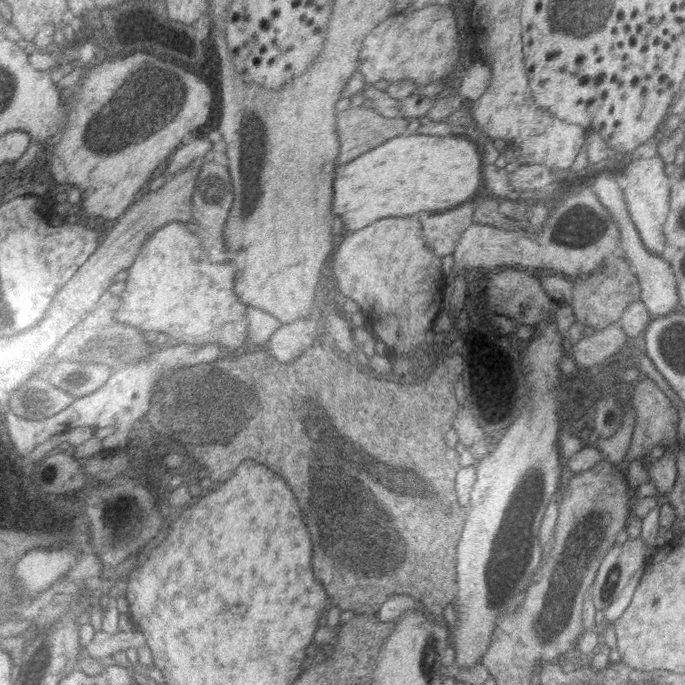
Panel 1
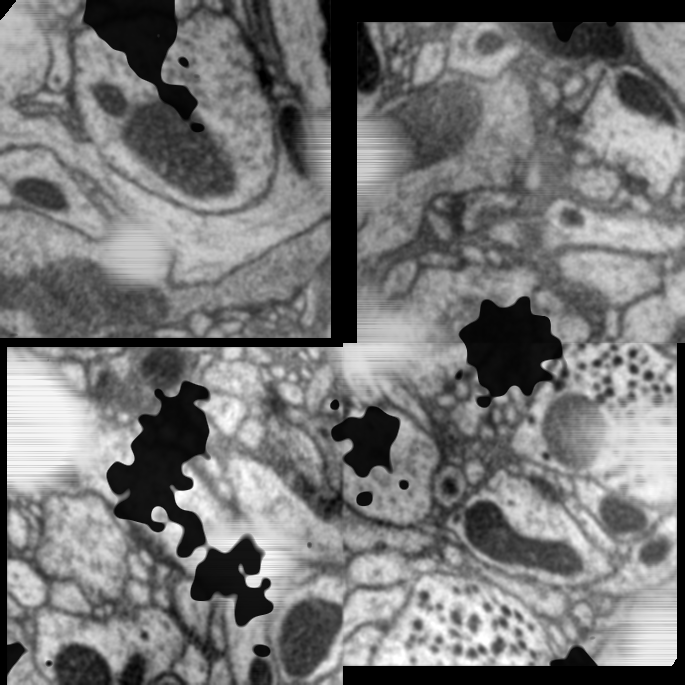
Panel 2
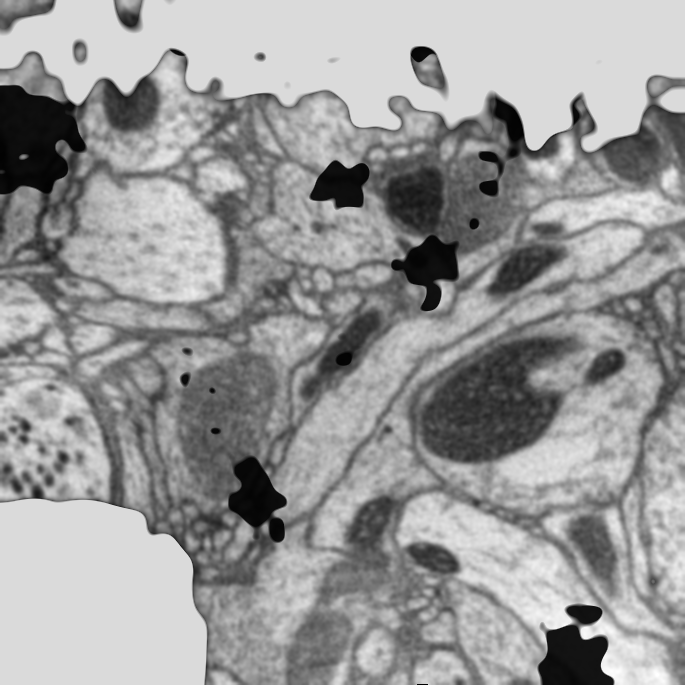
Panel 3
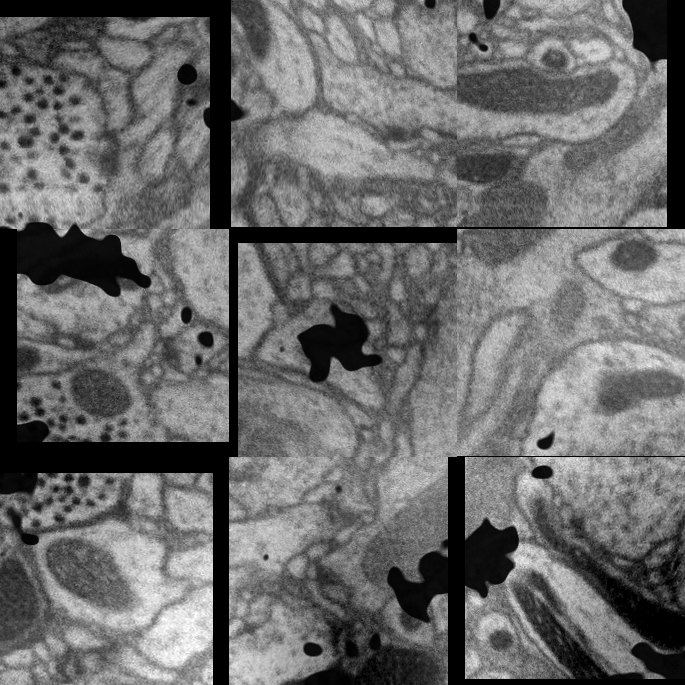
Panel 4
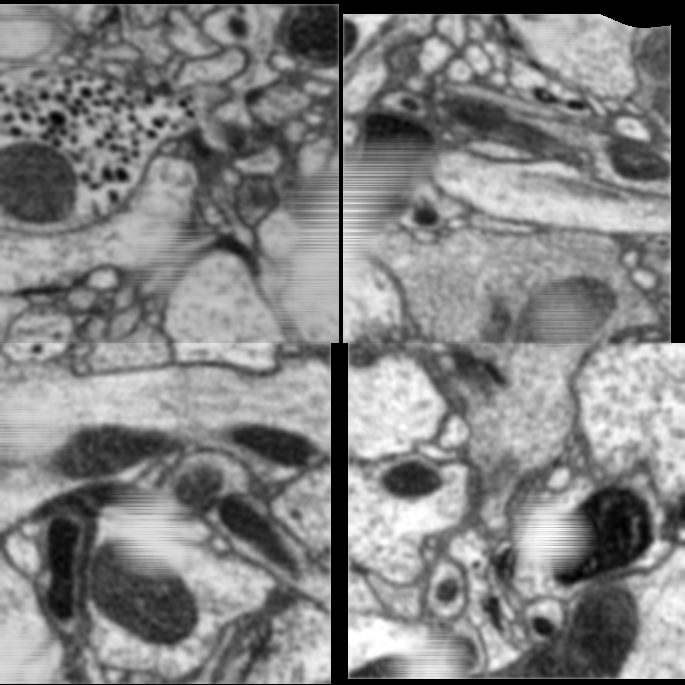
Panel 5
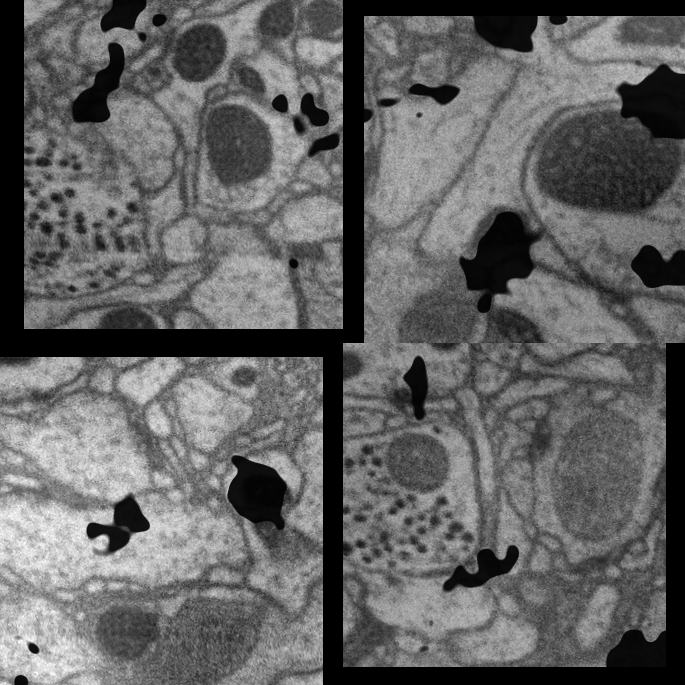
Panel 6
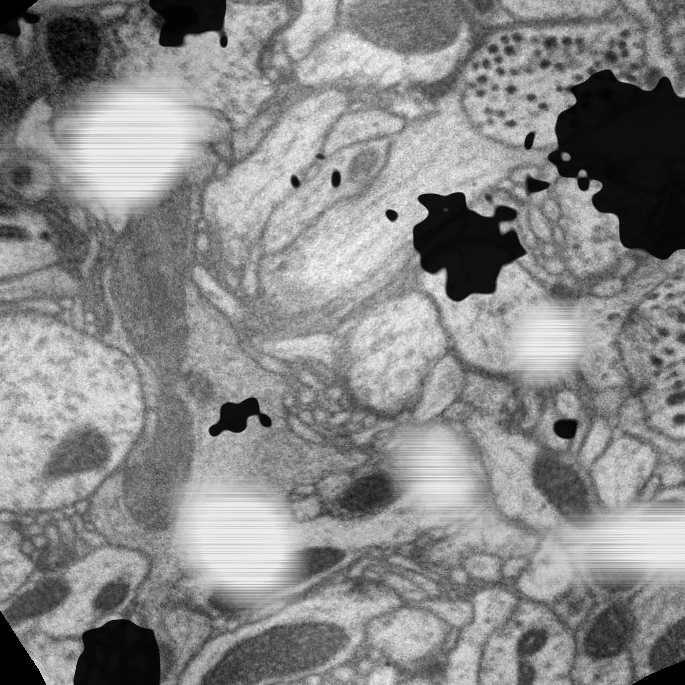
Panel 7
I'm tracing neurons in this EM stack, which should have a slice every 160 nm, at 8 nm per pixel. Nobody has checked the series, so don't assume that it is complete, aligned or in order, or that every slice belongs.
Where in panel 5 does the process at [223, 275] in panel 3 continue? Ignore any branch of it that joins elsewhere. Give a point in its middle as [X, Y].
[214, 306]

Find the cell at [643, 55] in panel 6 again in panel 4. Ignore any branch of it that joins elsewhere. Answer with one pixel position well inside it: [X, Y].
[649, 272]

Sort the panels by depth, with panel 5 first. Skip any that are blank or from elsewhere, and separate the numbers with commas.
5, 1, 7, 4, 2, 6, 3

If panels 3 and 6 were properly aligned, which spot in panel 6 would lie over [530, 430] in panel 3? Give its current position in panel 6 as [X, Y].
[622, 200]

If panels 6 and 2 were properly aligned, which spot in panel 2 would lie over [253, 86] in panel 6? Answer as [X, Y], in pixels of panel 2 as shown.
[258, 684]

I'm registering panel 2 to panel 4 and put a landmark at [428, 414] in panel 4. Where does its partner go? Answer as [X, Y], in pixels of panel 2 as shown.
[305, 267]

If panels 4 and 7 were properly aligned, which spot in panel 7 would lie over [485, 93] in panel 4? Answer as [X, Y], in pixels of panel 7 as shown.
[317, 637]

